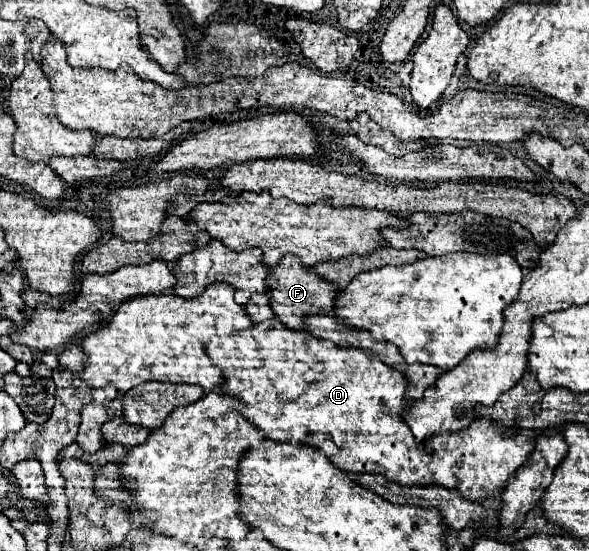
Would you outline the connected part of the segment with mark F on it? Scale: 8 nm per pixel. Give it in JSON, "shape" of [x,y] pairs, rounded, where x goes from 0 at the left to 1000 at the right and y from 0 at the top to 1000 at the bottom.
{"shape":[[[486,465],[465,486],[458,486],[458,552],[469,577],[492,599],[513,599],[520,574],[526,570],[560,570],[567,574],[567,544],[574,541],[574,523],[553,512],[523,483],[509,475],[506,465]]]}

